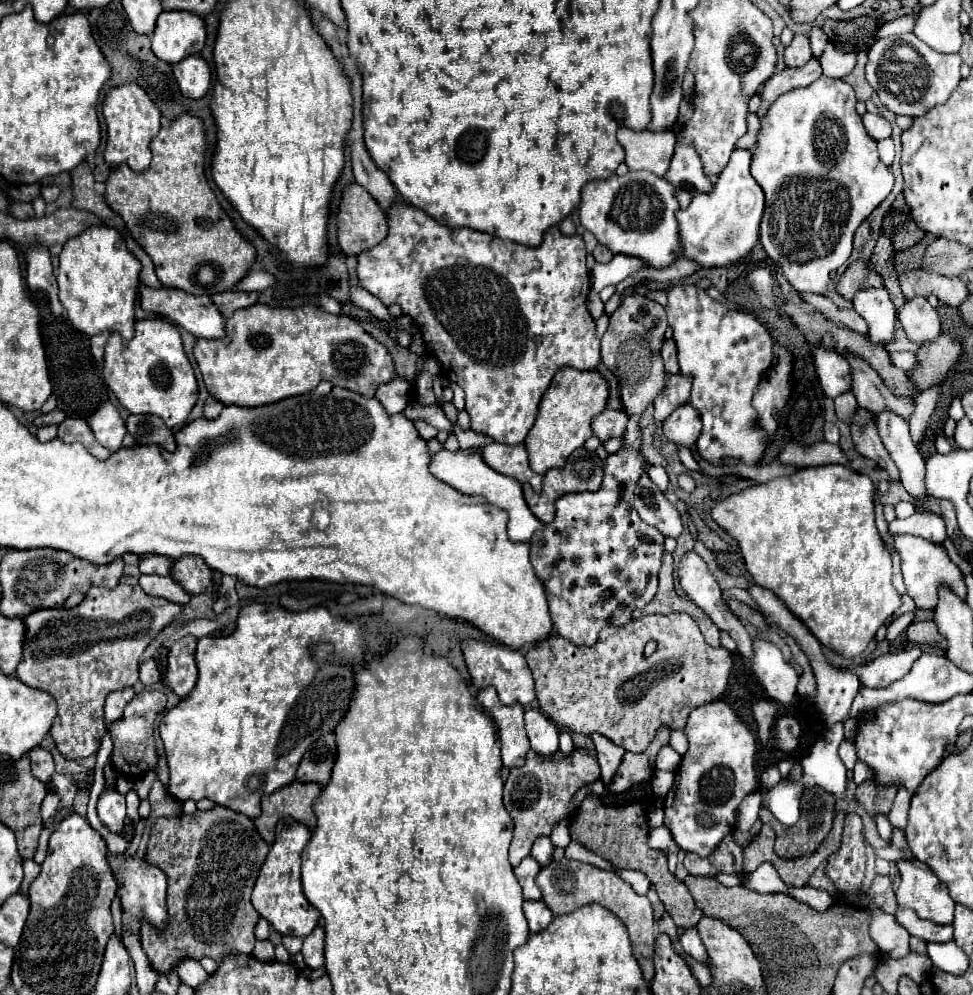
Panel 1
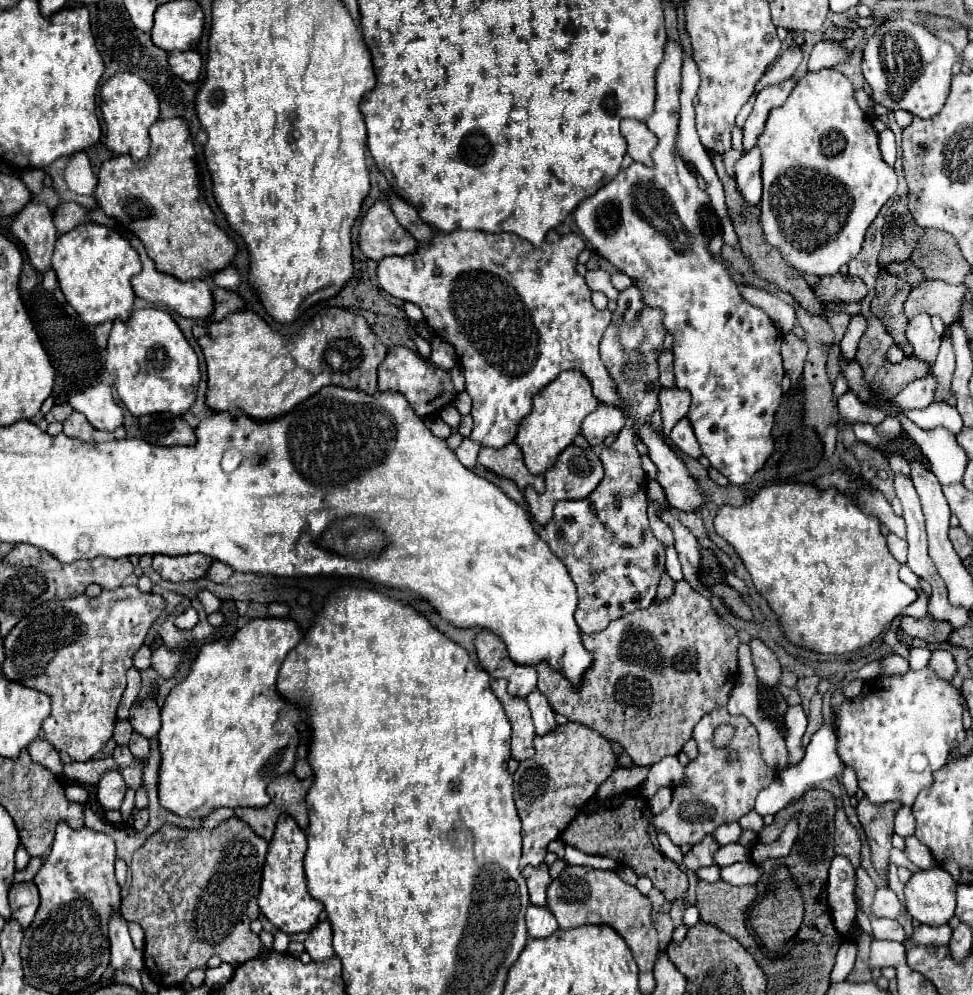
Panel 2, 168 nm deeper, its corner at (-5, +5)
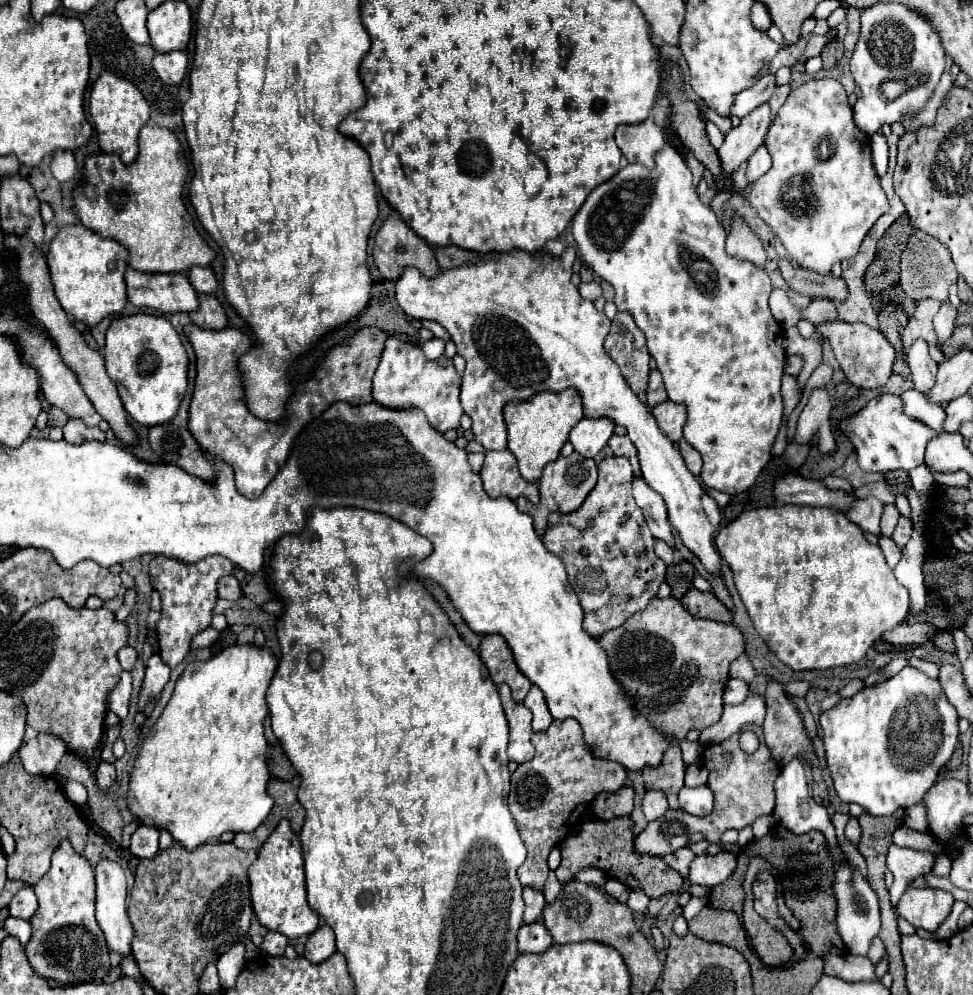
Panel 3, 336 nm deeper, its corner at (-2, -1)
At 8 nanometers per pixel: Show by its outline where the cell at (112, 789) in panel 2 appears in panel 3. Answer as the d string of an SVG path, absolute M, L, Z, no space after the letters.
M100 762L98 764L98 770L96 770L96 780L100 784L100 788L106 792L110 790L110 786L114 784L116 780L116 772L114 772L114 766L108 764L108 762Z

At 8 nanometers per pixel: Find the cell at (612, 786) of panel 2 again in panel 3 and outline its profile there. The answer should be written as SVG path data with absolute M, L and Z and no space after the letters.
M626 786L618 794L598 794L598 798L592 802L592 812L600 820L612 820L632 814L632 800L634 800L634 788Z

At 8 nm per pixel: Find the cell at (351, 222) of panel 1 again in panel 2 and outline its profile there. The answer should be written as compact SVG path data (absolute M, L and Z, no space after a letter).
M377 200L367 214L361 218L359 226L359 250L371 258L381 260L391 254L409 254L417 246L417 240L405 232L397 222L387 202Z

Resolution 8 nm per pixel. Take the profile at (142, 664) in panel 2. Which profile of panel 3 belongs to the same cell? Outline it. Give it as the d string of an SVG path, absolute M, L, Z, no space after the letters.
M124 646L122 650L118 650L116 656L118 656L118 662L124 670L130 670L136 664L136 650L130 646Z

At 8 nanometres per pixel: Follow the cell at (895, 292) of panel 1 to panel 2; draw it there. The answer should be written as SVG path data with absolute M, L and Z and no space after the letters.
M881 270L871 302L871 314L883 322L885 330L893 336L895 344L905 350L907 356L911 354L911 344L905 336L907 316L903 312L903 302L907 300L909 292L911 286L905 280L901 280L899 276L891 276L887 270Z

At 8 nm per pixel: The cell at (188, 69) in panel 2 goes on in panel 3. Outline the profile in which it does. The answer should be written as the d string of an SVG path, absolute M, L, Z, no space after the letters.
M166 52L156 54L152 68L166 84L180 84L188 72L188 56L184 52Z

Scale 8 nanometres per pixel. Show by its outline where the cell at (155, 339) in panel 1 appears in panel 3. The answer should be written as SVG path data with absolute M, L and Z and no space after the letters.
M138 312L114 318L106 332L104 360L132 420L152 428L166 424L176 416L180 400L186 392L188 356L178 332L164 316Z

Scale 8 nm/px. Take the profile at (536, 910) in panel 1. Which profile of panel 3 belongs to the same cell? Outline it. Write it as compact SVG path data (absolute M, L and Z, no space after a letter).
M522 924L518 932L518 952L520 954L540 954L552 946L552 938L548 930L540 924Z

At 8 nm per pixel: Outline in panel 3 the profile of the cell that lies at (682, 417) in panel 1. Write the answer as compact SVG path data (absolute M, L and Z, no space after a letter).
M684 438L678 442L678 446L680 446L680 454L682 454L682 458L684 458L688 470L690 470L694 476L698 476L698 474L700 474L700 468L702 468L702 458L700 458L700 454L698 454L698 452L694 450L694 446L690 446Z

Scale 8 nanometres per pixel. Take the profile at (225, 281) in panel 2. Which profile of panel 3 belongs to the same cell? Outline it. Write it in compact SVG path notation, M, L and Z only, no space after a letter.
M194 266L192 270L188 270L188 280L198 294L212 294L218 286L218 282L214 278L214 272L210 268Z

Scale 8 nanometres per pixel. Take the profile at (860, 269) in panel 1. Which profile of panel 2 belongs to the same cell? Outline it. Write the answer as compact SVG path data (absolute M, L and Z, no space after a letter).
M835 274L821 278L821 284L817 286L815 294L821 302L829 302L833 298L843 302L861 302L867 296L867 286L855 276Z

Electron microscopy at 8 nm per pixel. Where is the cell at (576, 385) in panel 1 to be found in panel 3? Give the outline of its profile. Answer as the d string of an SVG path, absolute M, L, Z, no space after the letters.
M574 388L562 392L540 392L522 402L508 402L504 406L504 422L508 430L508 450L514 454L520 474L528 482L538 482L542 468L560 456L560 448L568 440L568 432L584 418L582 398Z

